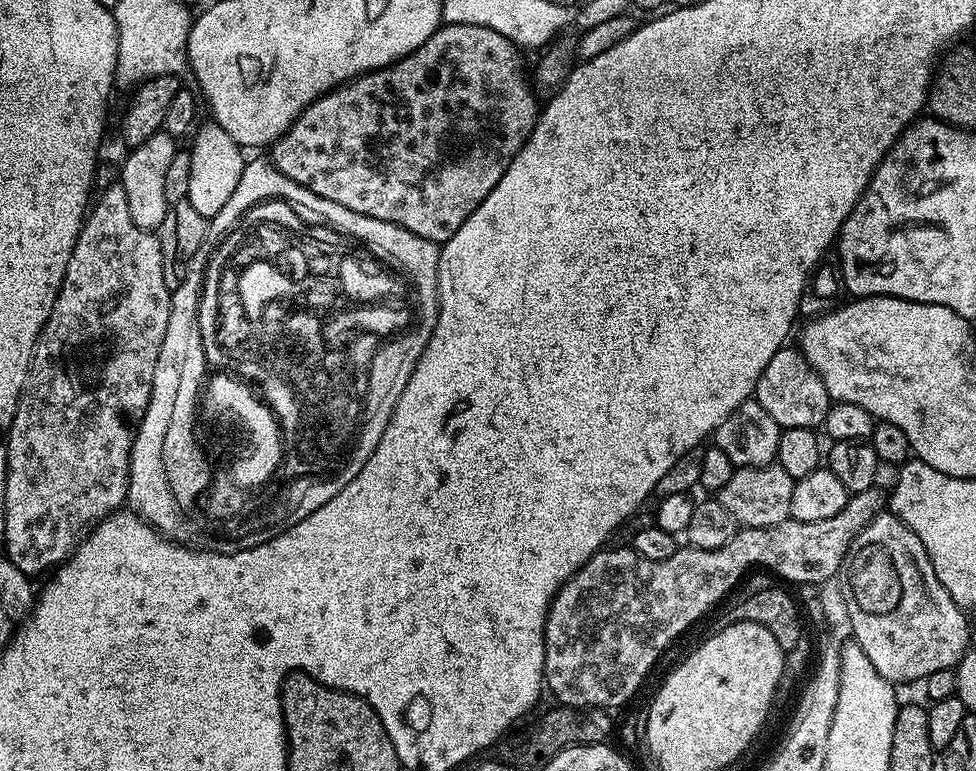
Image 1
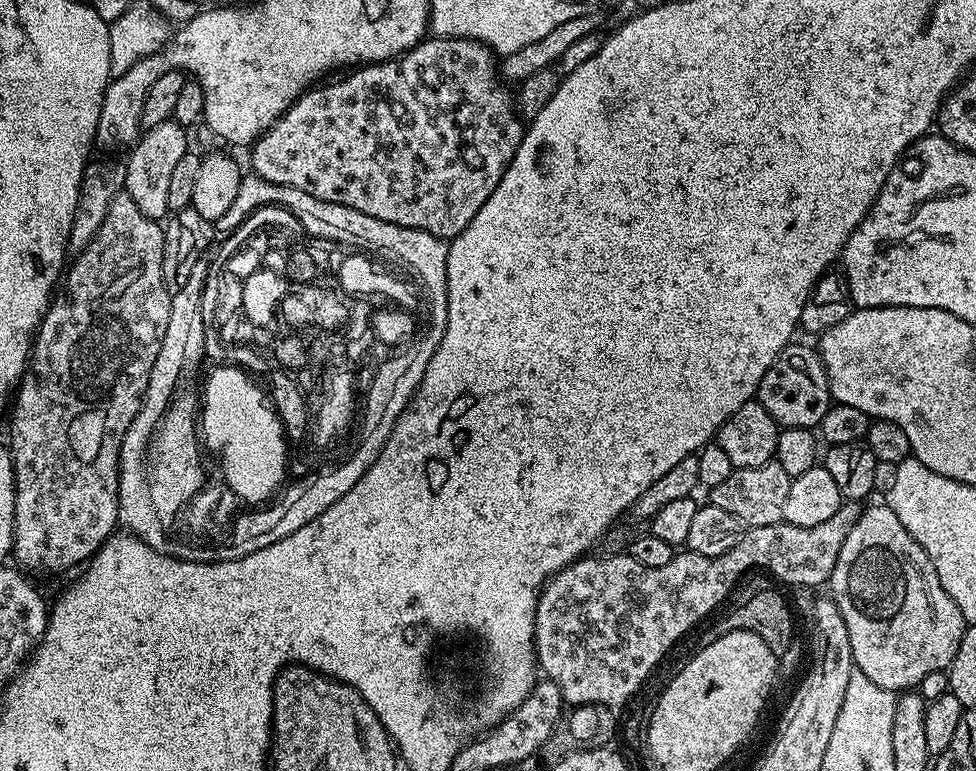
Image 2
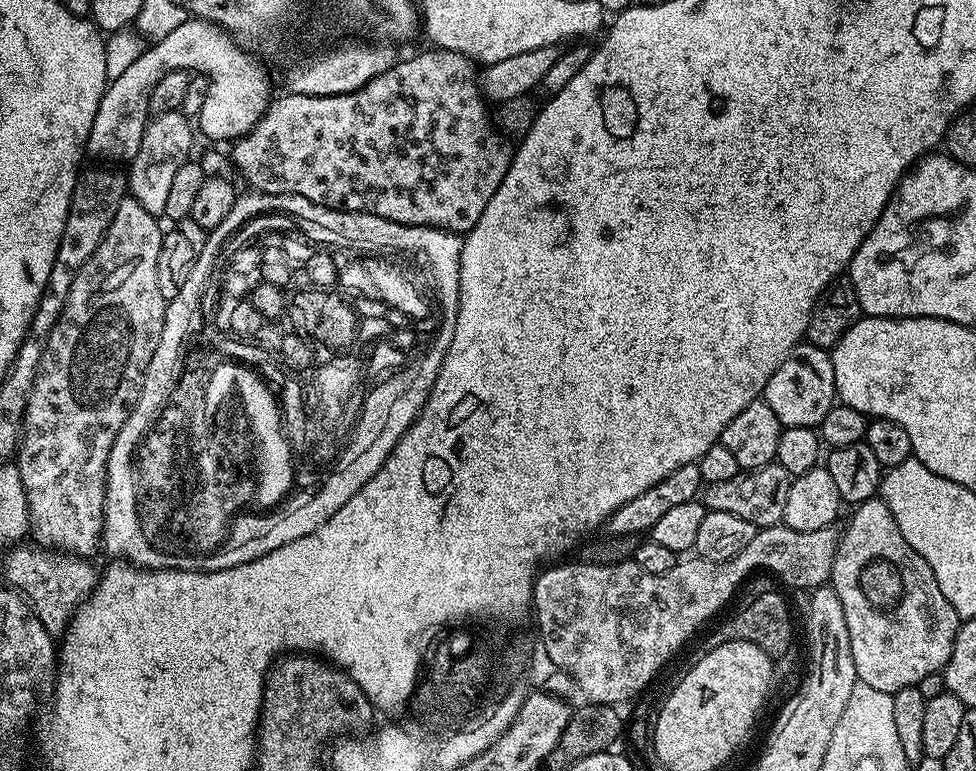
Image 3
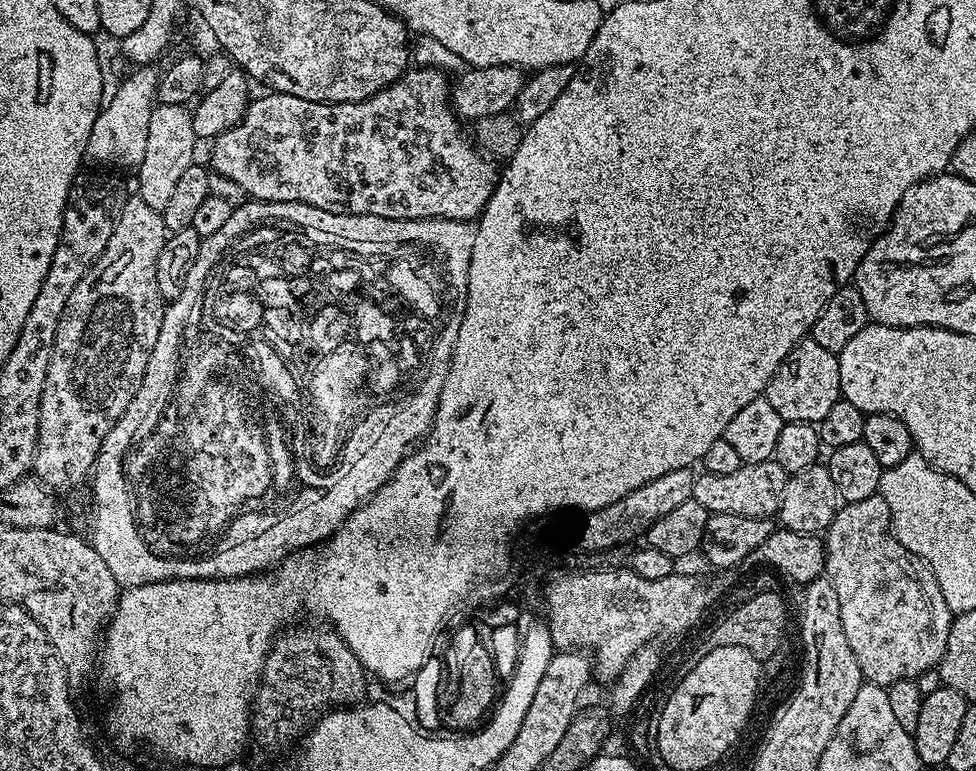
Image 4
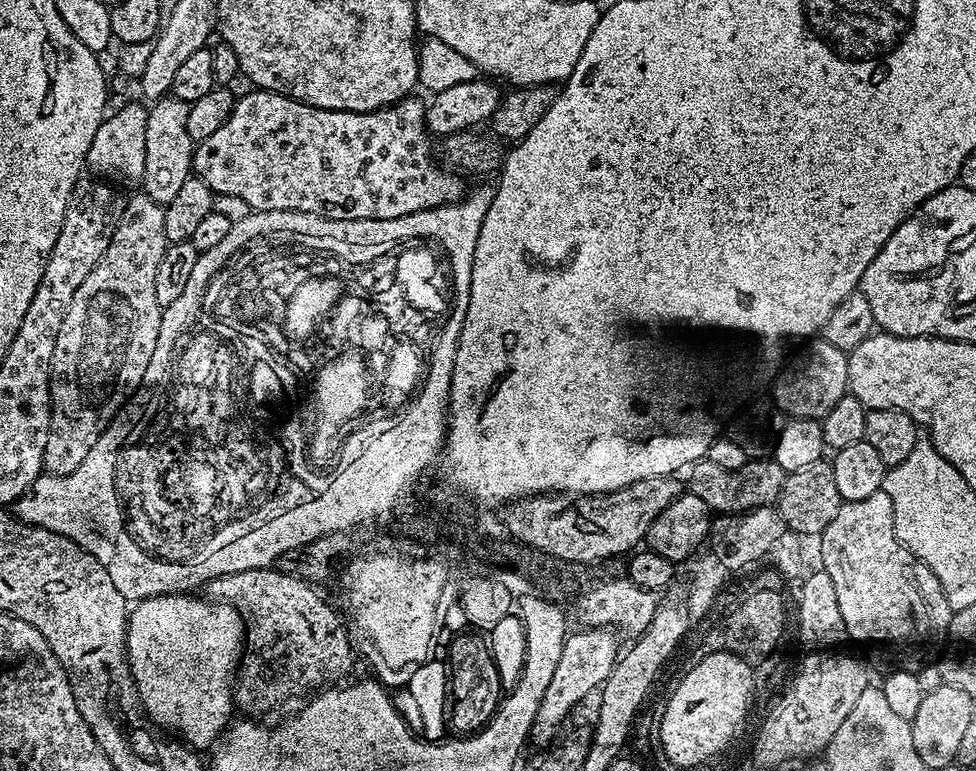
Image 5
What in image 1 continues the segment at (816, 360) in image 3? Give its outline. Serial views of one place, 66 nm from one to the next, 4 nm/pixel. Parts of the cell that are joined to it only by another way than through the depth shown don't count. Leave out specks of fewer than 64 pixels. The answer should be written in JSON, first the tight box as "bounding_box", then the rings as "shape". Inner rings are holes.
{"bounding_box":[754,346,830,429],"shape":[[[785,346],[776,351],[774,358],[762,370],[759,382],[754,389],[754,398],[780,424],[781,429],[819,429],[830,407],[830,397],[822,379],[808,359],[796,346]]]}

